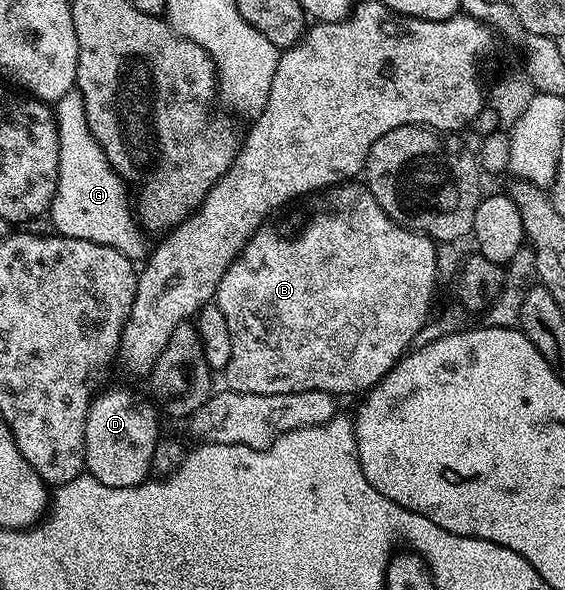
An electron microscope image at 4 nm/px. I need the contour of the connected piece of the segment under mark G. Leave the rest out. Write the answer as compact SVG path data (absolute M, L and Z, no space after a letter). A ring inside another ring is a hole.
M78 88L70 89L60 101L54 102L53 108L59 132L57 191L49 210L50 216L55 216L54 232L113 247L133 263L142 262L149 253L148 238L137 224L128 186L107 162L105 151L89 131Z

